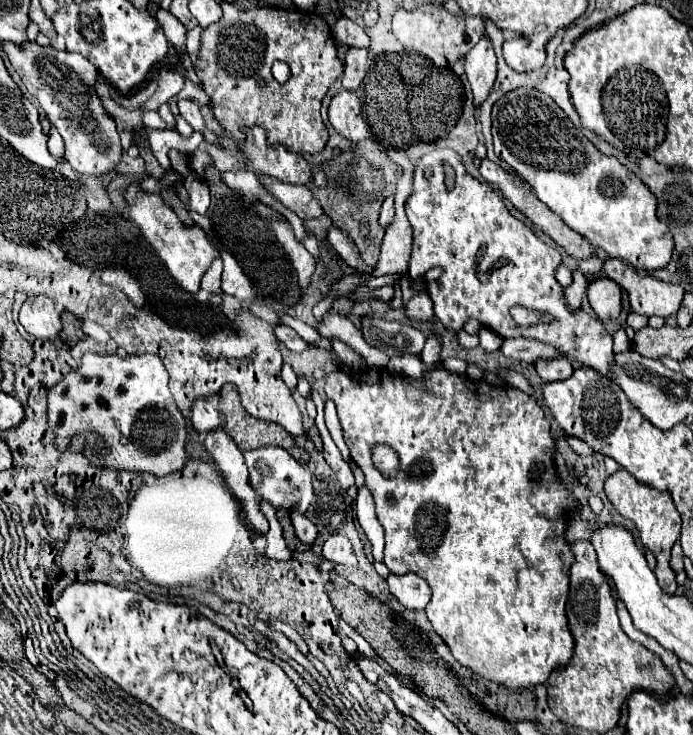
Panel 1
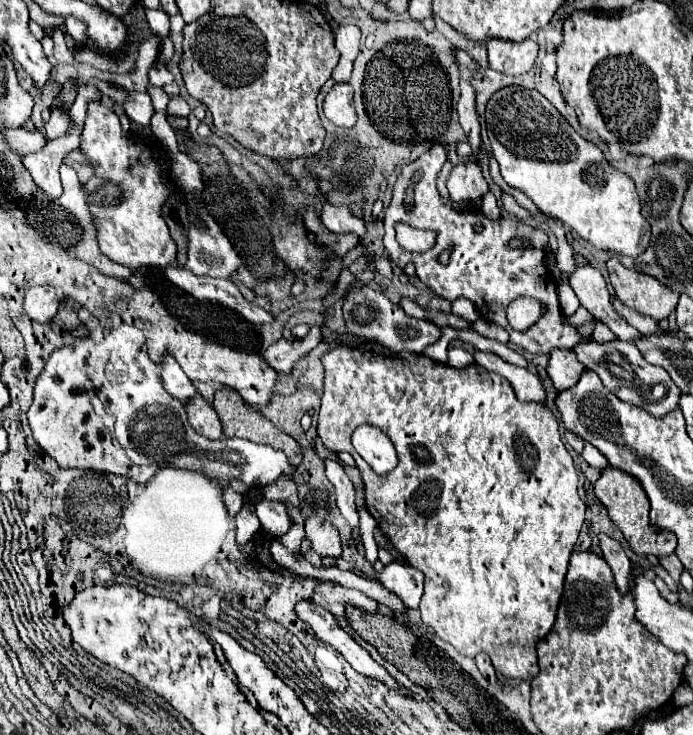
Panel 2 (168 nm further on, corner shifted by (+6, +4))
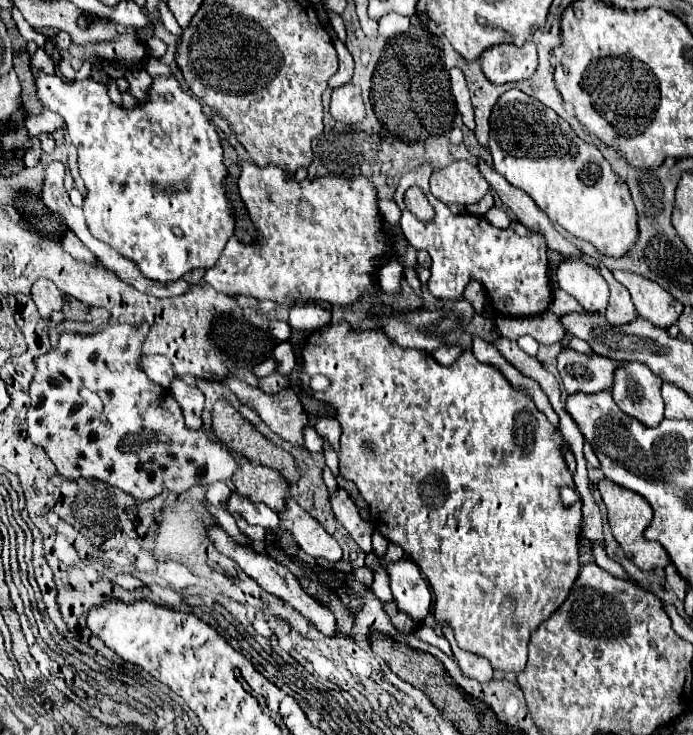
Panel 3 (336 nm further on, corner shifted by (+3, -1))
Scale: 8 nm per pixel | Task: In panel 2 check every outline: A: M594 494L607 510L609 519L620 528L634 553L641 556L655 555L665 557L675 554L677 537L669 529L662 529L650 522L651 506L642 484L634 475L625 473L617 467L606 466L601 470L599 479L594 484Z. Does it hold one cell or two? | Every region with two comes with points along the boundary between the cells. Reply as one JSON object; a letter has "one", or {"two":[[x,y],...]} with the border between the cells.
{"A":"one"}

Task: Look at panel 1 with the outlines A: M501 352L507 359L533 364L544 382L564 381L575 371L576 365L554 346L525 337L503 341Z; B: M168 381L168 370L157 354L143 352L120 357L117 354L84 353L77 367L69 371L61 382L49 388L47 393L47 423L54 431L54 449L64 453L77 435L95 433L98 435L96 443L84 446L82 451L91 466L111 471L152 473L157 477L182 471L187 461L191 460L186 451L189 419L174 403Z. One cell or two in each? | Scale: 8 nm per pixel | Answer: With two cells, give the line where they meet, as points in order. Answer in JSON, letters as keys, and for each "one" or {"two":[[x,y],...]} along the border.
{"A":{"two":[[564,357],[537,358],[532,363]]},"B":"one"}

